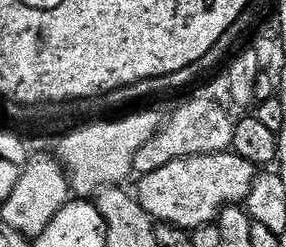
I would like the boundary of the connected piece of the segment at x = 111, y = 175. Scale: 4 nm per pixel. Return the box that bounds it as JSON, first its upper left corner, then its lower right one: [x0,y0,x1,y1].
[55,109,163,196]

